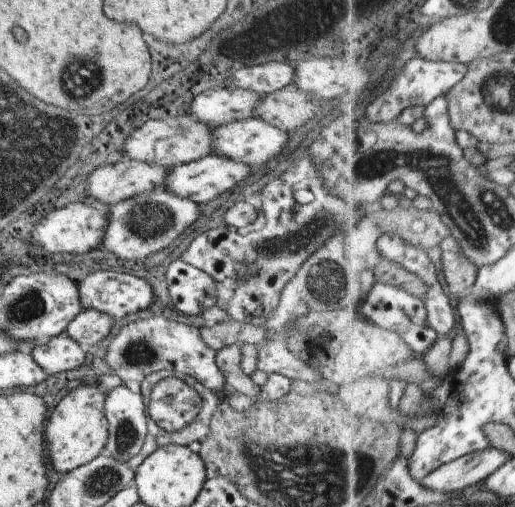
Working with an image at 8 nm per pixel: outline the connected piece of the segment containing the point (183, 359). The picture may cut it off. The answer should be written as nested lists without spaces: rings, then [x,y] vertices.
[[[163,314],[139,319],[128,323],[117,332],[104,357],[111,374],[119,376],[125,384],[129,381],[137,382],[153,372],[174,369],[199,388],[206,387],[211,392],[225,396],[228,387],[223,372],[216,364],[216,352],[203,343],[199,329],[165,317]]]

